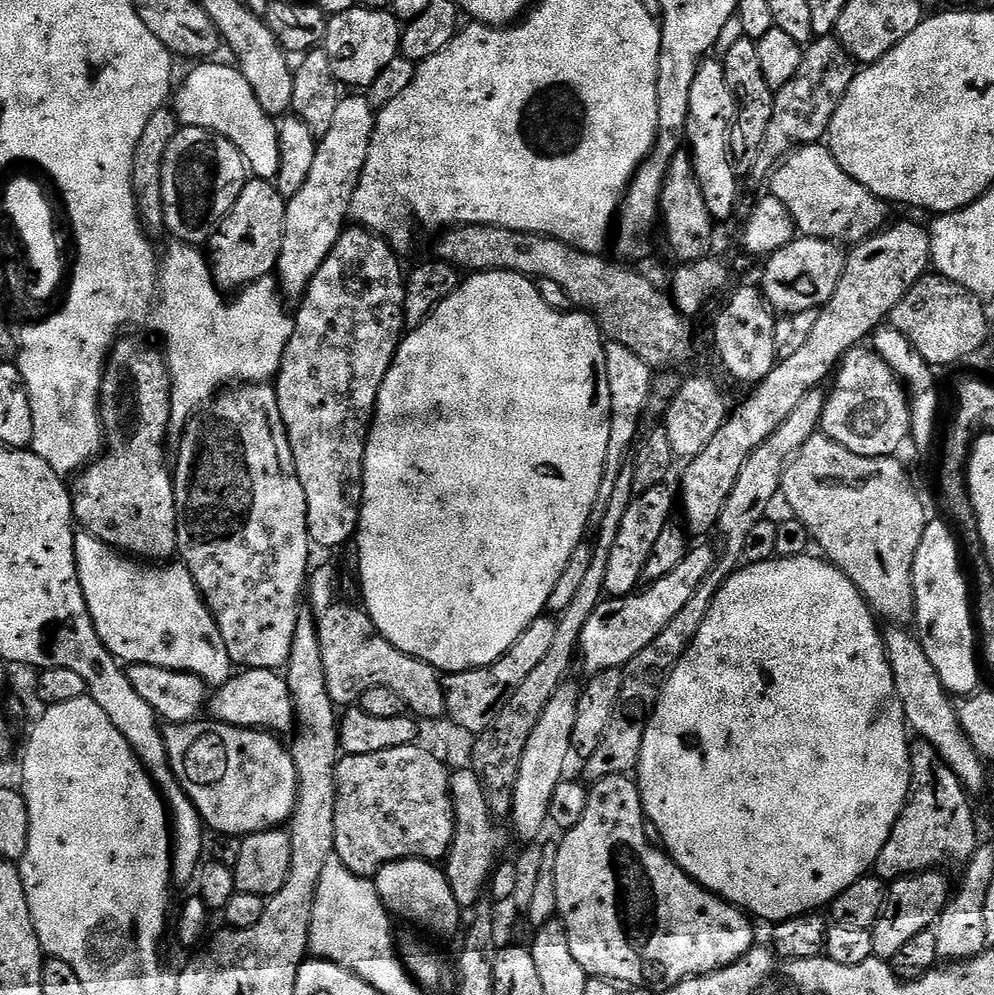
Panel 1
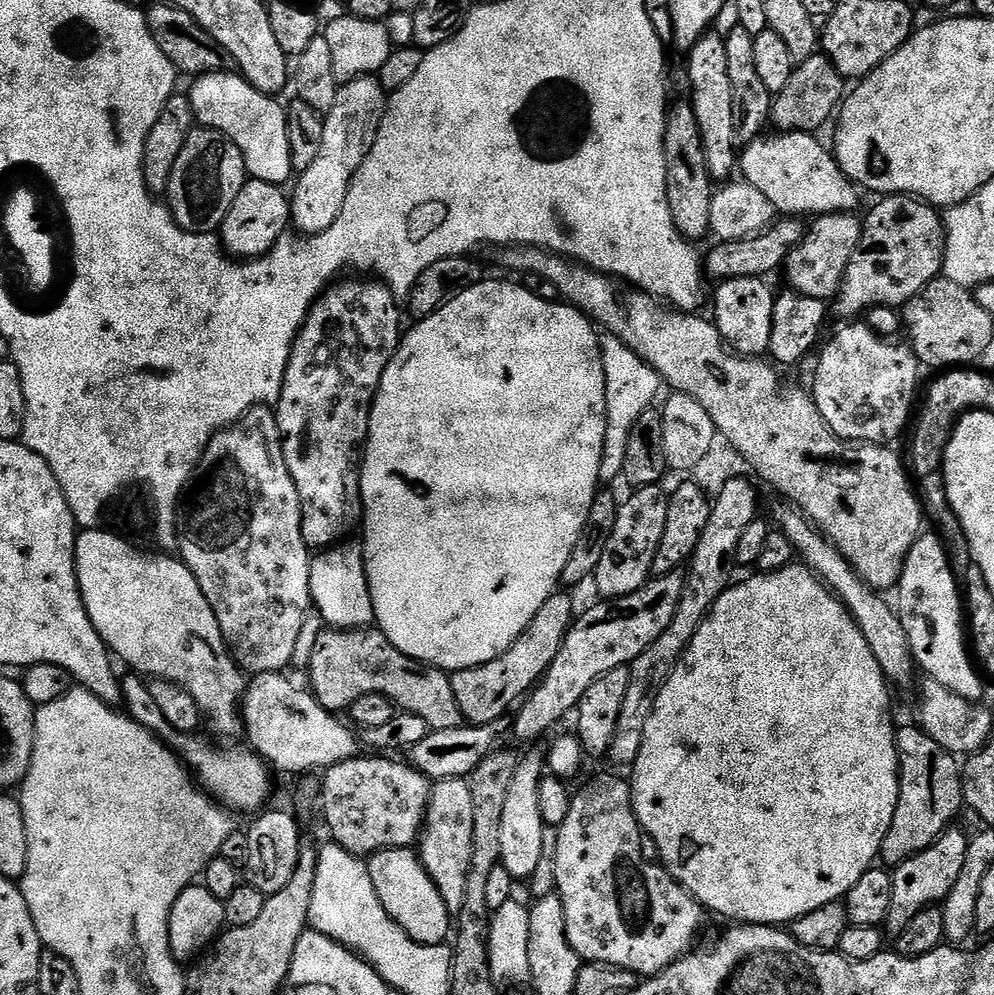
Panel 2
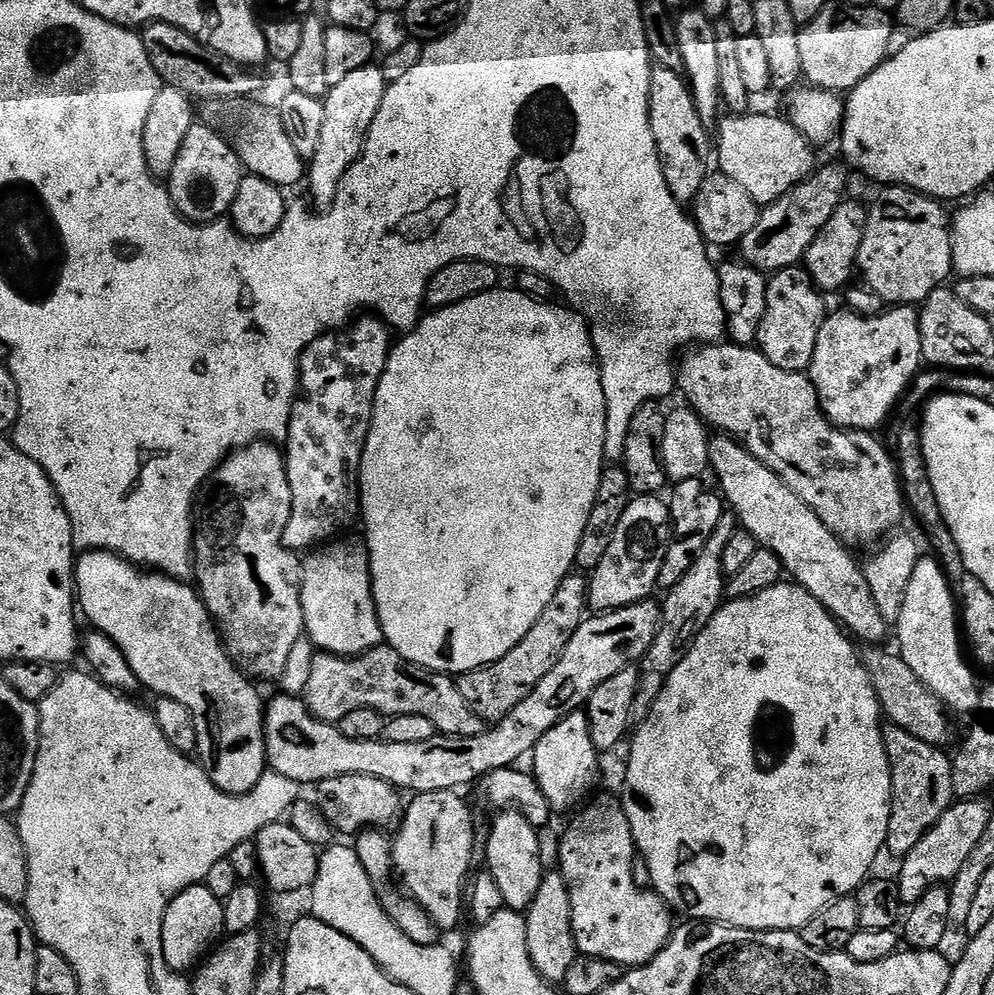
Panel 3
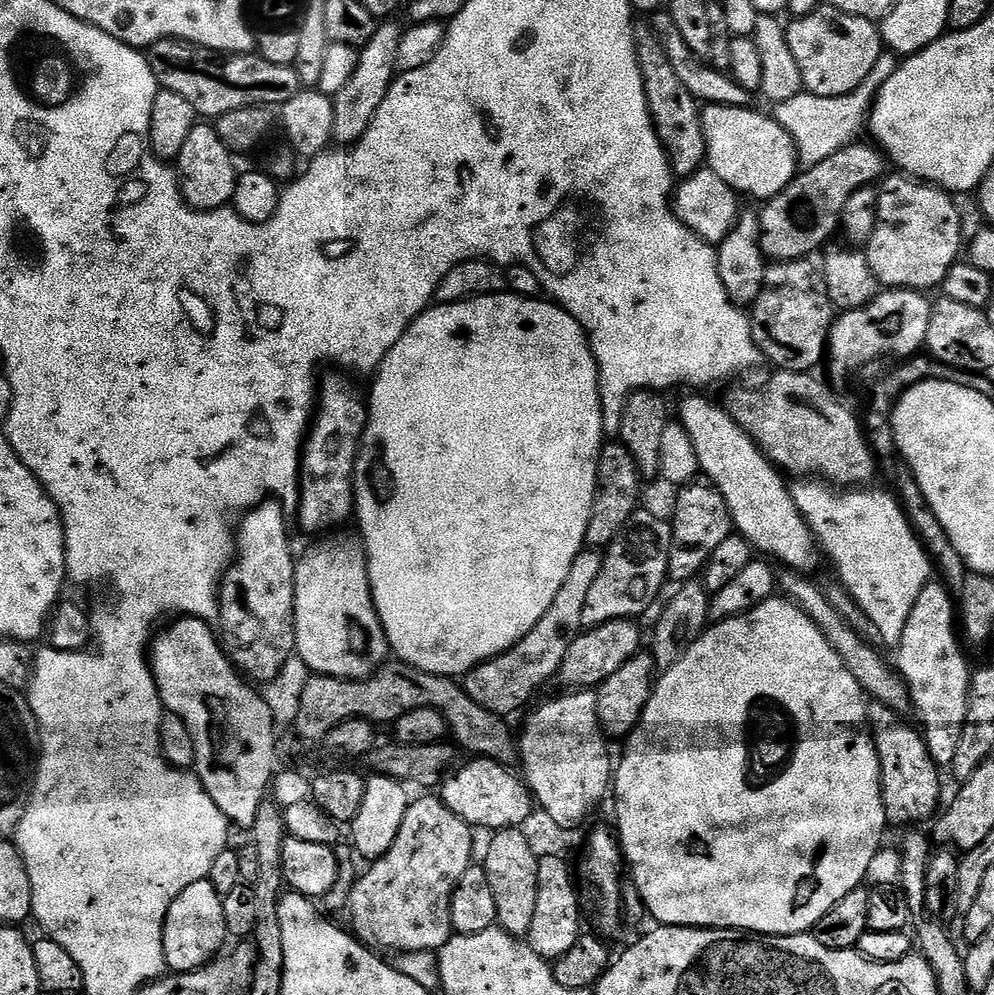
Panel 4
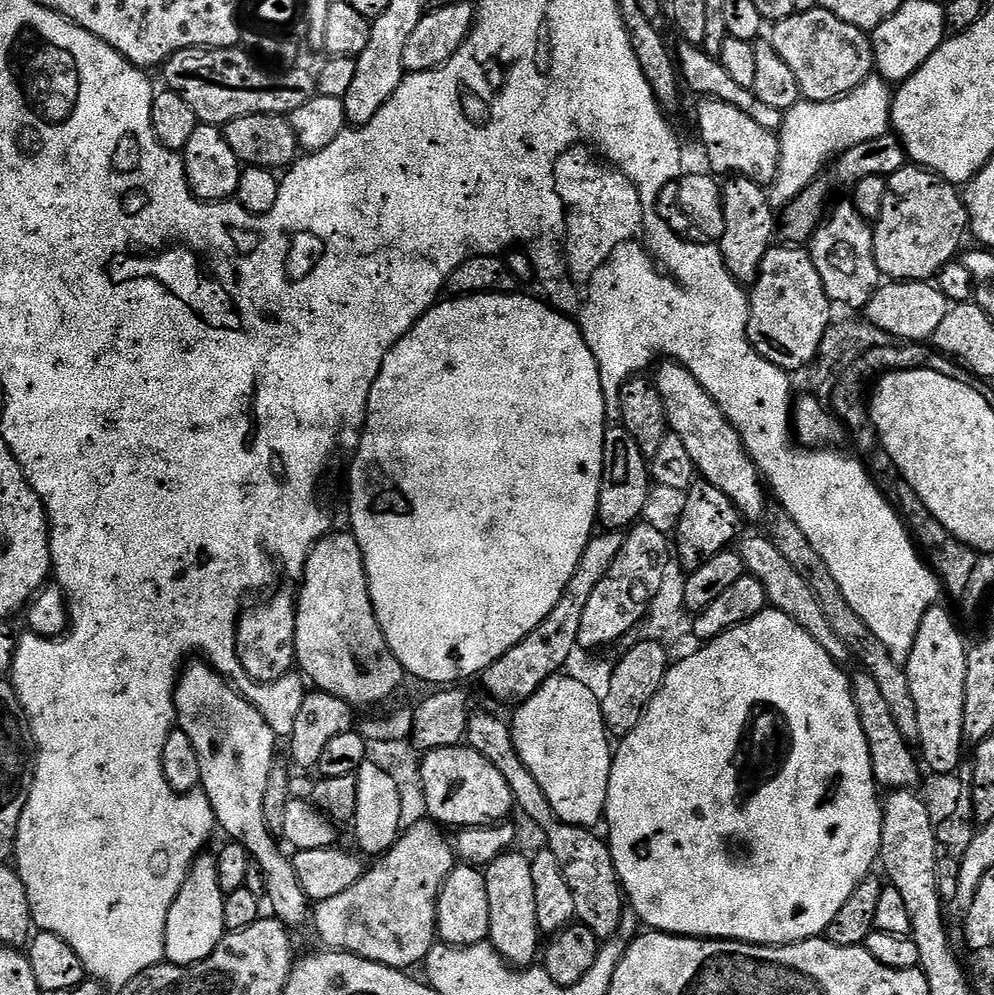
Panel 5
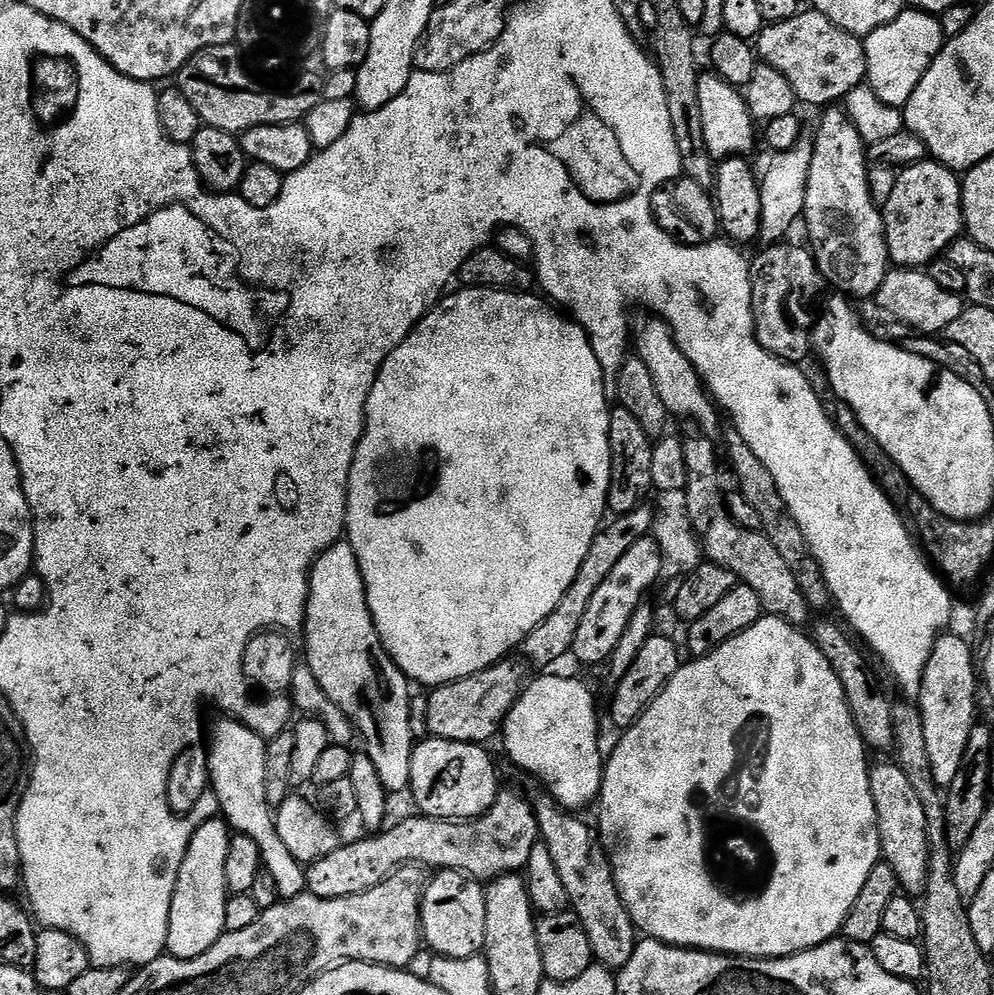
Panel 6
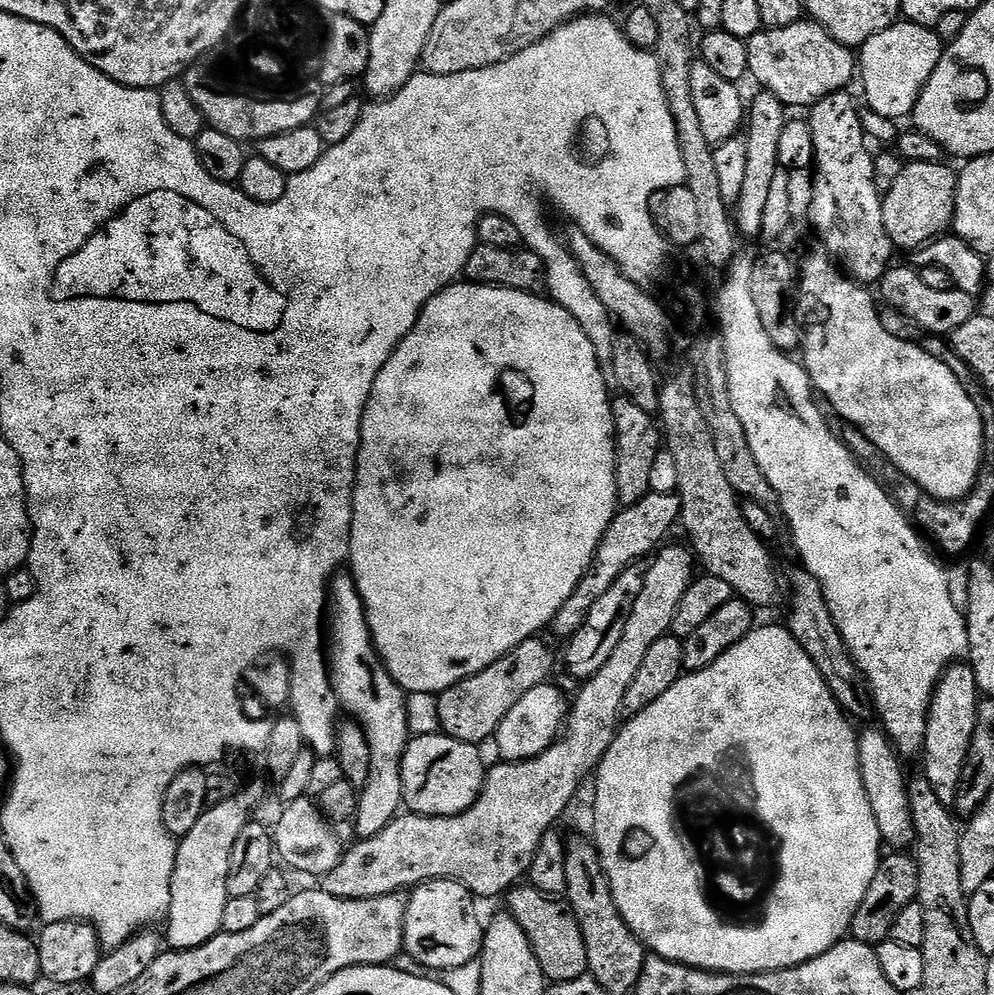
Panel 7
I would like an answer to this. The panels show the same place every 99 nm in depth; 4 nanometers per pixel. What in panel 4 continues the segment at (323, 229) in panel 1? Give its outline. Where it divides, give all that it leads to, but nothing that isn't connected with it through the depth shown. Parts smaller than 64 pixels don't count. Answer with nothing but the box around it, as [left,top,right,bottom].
[334,22,402,146]

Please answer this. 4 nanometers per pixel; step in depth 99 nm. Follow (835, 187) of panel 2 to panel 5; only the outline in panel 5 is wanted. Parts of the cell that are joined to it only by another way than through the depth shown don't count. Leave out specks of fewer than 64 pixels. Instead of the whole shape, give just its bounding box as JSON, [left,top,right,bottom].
[696,98,780,185]

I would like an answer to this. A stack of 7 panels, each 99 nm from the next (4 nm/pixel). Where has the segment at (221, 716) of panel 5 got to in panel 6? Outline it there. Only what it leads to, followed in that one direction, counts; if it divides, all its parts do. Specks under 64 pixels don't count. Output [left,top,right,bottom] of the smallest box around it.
[206,718,305,901]

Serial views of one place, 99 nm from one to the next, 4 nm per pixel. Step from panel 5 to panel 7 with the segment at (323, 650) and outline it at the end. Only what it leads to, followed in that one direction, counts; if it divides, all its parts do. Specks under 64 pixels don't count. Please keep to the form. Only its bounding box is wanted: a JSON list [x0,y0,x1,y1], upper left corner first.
[326,574,410,837]

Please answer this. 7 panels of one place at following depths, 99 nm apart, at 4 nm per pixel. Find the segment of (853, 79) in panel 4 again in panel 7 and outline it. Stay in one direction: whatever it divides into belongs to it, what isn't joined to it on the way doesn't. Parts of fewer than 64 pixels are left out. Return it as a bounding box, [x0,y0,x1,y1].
[747,18,858,110]

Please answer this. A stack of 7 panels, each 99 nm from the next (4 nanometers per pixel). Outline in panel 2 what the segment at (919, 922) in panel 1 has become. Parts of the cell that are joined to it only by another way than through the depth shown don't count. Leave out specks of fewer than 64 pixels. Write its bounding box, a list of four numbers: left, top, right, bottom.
[886,826,969,938]

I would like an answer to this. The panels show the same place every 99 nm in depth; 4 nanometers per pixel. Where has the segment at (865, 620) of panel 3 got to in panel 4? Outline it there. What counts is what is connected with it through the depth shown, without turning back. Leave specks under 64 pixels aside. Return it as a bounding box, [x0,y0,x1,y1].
[678,394,822,574]

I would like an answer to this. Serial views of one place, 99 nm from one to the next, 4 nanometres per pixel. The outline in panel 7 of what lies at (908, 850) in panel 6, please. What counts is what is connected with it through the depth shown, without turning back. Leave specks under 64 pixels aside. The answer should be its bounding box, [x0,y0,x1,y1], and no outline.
[856,727,914,850]

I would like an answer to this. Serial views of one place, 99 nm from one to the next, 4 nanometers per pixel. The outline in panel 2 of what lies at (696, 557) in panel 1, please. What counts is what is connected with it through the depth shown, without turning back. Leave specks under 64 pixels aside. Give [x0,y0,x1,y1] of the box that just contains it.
[512,571,684,740]

